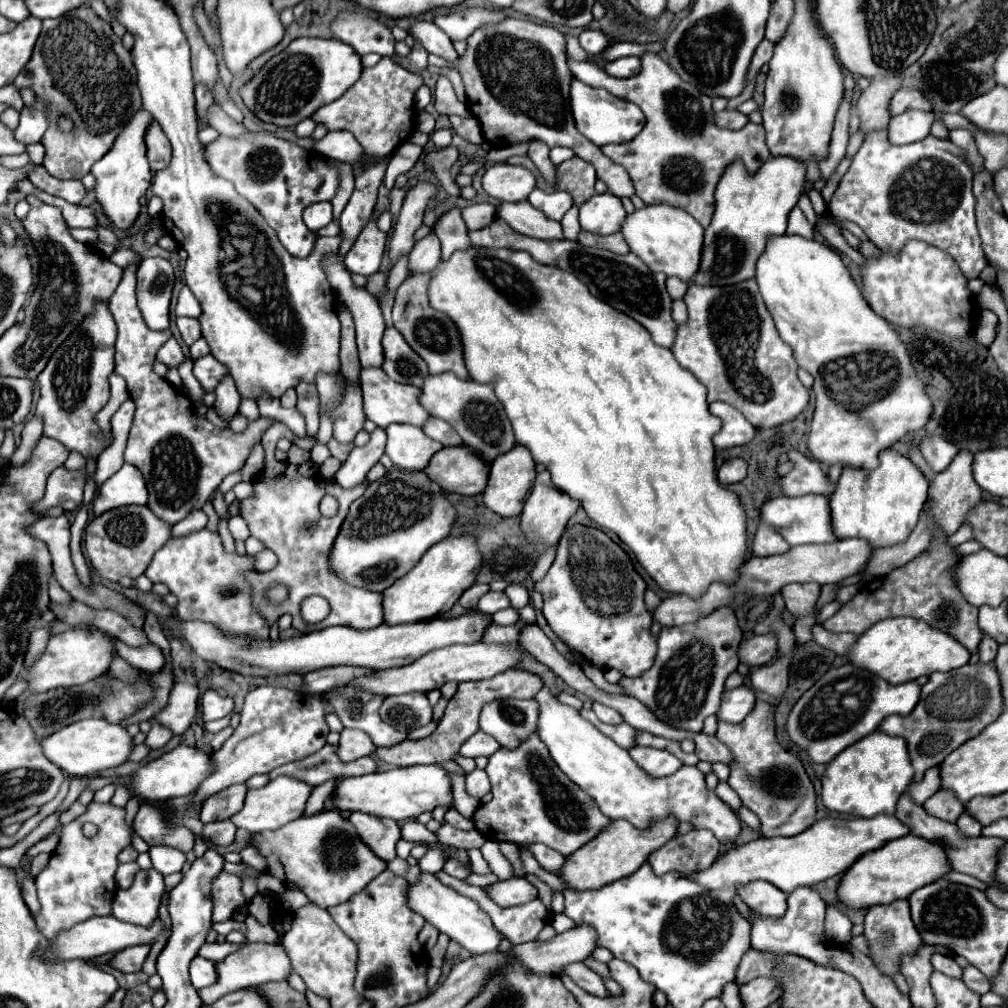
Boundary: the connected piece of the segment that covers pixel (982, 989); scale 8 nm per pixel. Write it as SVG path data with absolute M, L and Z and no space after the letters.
M972 965L964 967L962 979L964 979L964 983L968 985L968 989L972 989L972 991L976 991L976 993L980 993L980 995L986 993L986 991L990 991L990 981L988 981L976 967L972 967Z

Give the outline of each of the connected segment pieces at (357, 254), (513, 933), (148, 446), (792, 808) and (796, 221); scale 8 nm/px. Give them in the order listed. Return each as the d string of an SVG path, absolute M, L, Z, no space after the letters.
M378 211L372 213L366 227L360 231L354 247L346 255L344 263L348 265L348 269L352 273L360 273L360 275L368 277L368 275L376 273L380 269L380 265L382 265L388 235L376 227L378 215L380 215Z
M472 887L470 891L472 891L470 893L472 899L476 899L480 903L480 907L492 917L496 929L502 931L506 935L506 939L512 941L514 945L524 943L524 941L534 941L536 935L546 925L548 911L540 899L534 899L534 901L518 905L518 907L502 909L498 905L494 905L492 901L488 901L488 897L484 895L482 889Z
M130 263L124 269L116 293L110 297L108 307L118 327L116 339L116 373L126 379L128 393L136 403L134 423L128 435L124 461L138 467L146 479L148 507L150 511L174 525L182 521L190 511L202 509L208 497L216 491L222 479L244 467L256 443L260 443L264 431L278 423L272 417L258 417L248 423L242 433L232 429L220 429L206 417L198 417L190 407L190 399L170 385L166 379L154 373L154 361L158 349L172 337L170 329L164 333L152 333L144 327L144 319L136 307L136 271L138 263Z
M756 701L754 709L742 723L718 723L716 737L730 749L734 757L728 785L738 793L742 805L748 805L748 809L758 815L764 837L792 837L814 823L816 793L812 781L798 755L786 751L778 743L774 731L774 707L770 703Z
M798 207L792 209L790 217L788 217L788 229L786 229L788 235L800 235L804 239L812 239L814 235L814 227L806 221L806 217L802 215L802 211Z

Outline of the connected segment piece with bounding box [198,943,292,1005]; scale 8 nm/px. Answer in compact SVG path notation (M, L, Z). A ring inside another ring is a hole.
M246 943L238 951L230 953L224 961L216 963L218 965L218 985L212 985L208 989L200 989L198 995L202 1003L210 1003L220 999L226 993L252 987L252 985L262 985L268 981L286 981L288 975L292 973L292 963L288 959L288 953L282 949L282 945L272 945L272 943Z

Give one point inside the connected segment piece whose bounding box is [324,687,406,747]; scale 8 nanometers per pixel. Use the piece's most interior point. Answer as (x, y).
(358, 709)

